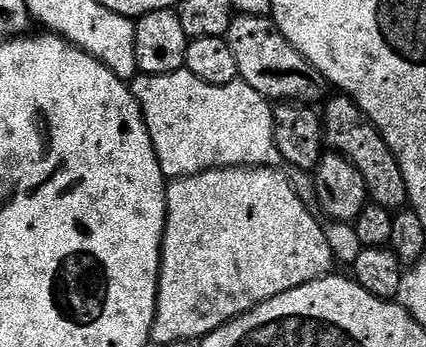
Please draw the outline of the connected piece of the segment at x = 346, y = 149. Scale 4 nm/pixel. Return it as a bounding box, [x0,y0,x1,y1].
[321,98,408,214]

